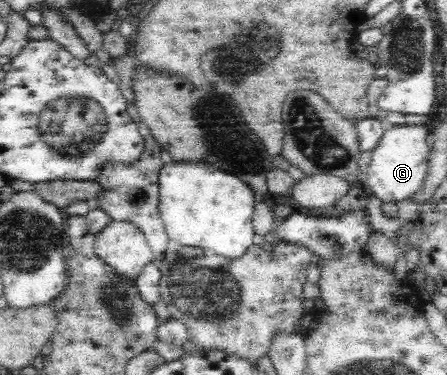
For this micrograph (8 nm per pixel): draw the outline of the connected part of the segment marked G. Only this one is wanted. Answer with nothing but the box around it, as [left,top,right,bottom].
[366,125,430,203]

